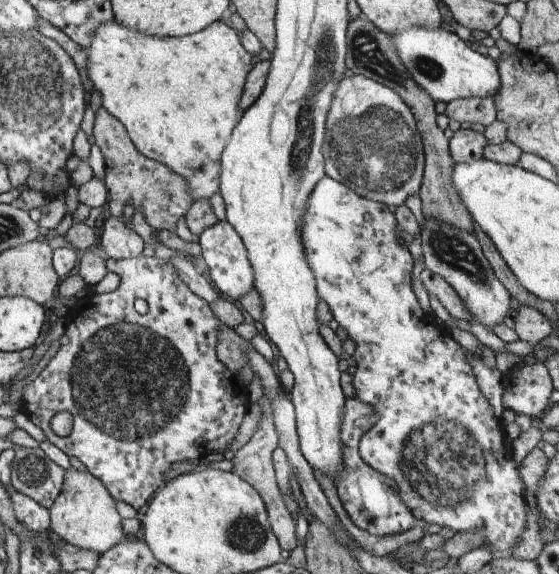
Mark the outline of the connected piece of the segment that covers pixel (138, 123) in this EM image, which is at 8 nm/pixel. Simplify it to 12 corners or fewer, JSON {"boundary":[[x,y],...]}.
{"boundary":[[117,20],[88,77],[133,144],[221,192],[253,56],[222,21]]}

